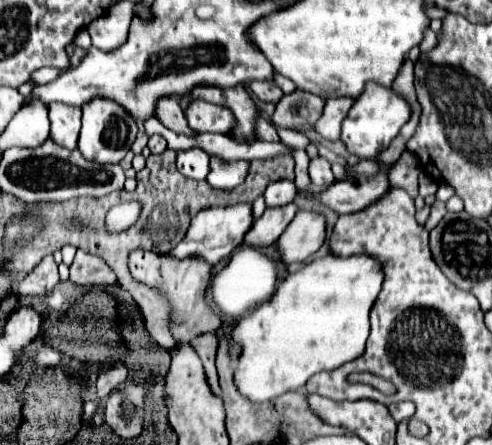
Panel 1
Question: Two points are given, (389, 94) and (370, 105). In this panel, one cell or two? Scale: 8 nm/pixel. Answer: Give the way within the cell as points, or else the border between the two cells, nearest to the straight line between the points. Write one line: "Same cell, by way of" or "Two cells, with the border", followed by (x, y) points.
Same cell, by way of (380, 96)

